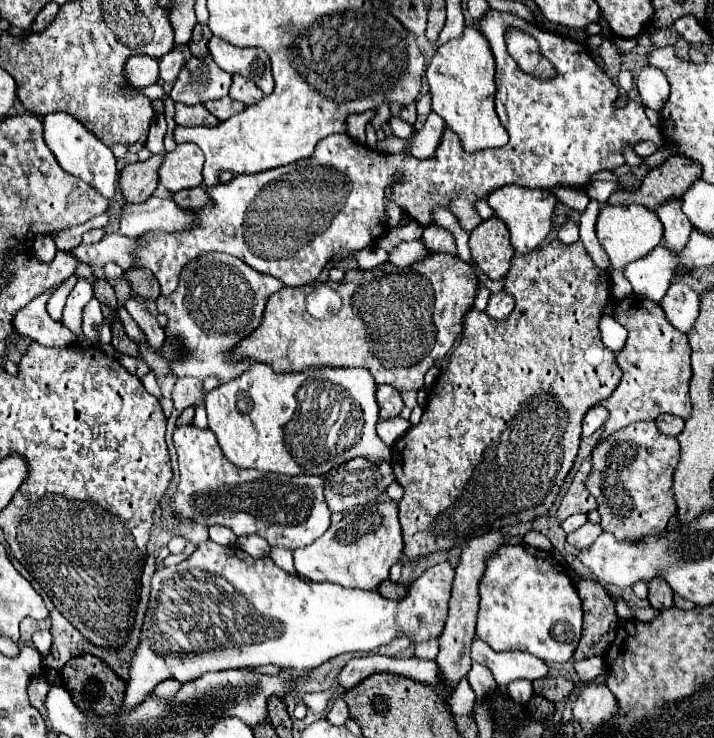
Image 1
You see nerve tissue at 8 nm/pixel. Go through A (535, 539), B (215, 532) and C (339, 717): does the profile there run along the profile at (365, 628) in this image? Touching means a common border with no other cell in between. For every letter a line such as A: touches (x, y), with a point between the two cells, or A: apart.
A: apart
B: touches (220, 544)
C: apart

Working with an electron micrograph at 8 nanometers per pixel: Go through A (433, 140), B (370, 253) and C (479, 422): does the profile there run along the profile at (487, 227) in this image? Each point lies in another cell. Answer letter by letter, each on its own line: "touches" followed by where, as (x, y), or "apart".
A: apart
B: apart
C: touches (509, 266)

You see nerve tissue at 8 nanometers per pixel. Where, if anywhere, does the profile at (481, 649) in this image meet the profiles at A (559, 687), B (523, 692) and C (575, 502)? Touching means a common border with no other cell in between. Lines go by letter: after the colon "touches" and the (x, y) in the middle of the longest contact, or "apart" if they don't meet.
A: touches (540, 677)
B: touches (519, 680)
C: apart

